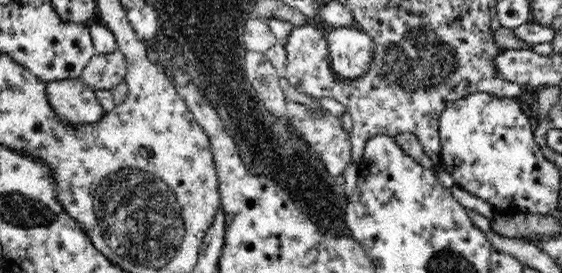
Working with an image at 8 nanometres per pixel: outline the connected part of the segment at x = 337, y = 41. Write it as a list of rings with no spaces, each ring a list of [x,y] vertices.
[[[338,26],[328,34],[330,66],[342,80],[366,76],[374,58],[374,40],[362,28]]]

